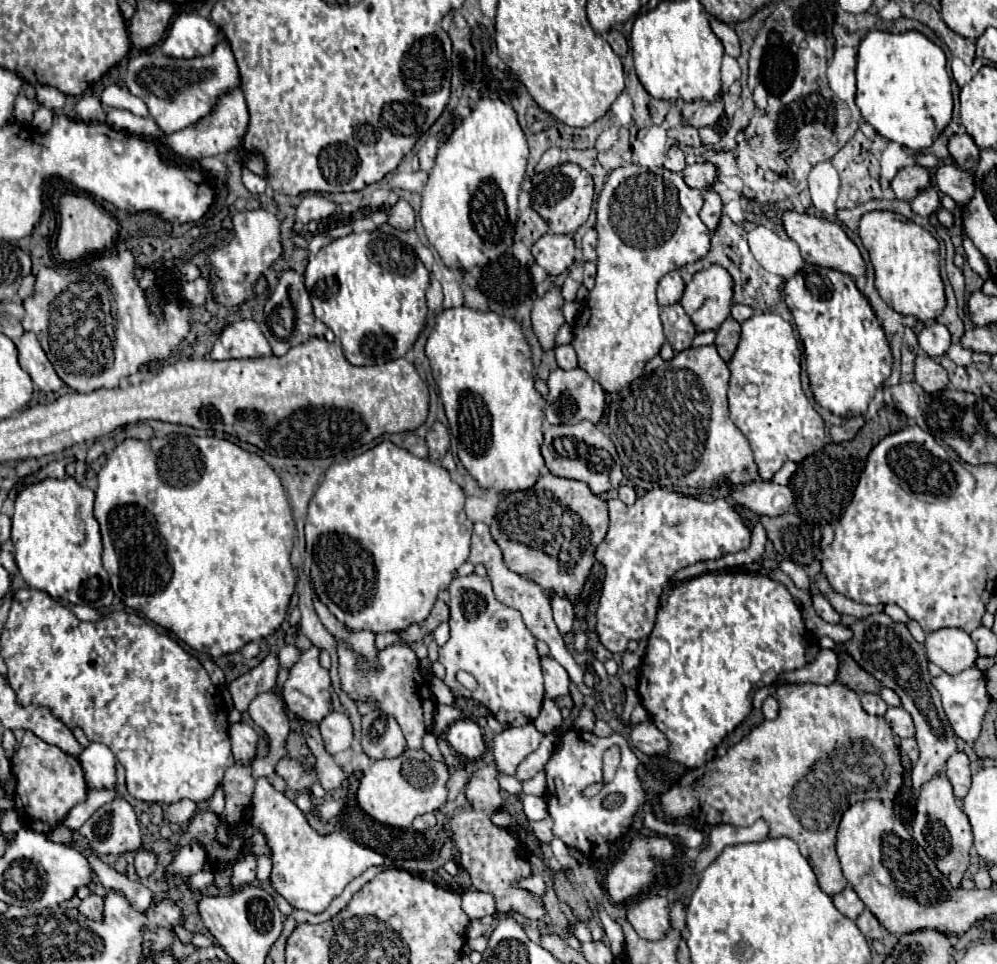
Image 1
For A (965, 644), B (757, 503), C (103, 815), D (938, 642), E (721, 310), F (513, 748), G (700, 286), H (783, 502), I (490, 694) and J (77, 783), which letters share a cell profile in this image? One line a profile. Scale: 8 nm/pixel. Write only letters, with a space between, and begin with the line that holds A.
A D
B H
C
E G
F
I
J

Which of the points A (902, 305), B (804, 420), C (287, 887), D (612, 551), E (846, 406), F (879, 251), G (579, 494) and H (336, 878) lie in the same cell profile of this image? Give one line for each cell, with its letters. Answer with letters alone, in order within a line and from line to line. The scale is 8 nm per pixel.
A F
B
C H
D
E
G

